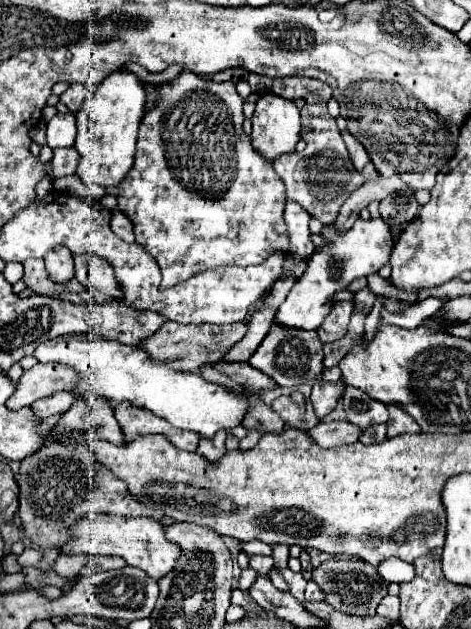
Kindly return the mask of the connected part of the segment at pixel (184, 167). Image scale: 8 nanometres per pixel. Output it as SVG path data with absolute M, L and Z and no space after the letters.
M181 73L177 79L161 85L157 89L159 101L157 107L149 113L145 113L143 123L139 127L139 139L137 139L137 153L135 153L135 165L129 171L129 175L121 181L119 189L119 209L133 221L135 225L135 239L137 243L151 253L163 273L163 287L171 287L175 283L187 281L189 277L201 273L203 269L209 267L219 267L219 265L239 265L239 267L247 267L247 265L259 265L263 263L271 253L275 251L283 251L289 253L289 243L287 243L287 225L283 223L283 207L287 203L285 199L285 187L283 181L275 175L273 165L269 161L265 161L253 147L251 147L251 139L243 133L241 125L243 125L243 99L239 97L237 89L233 83L215 83L215 81L205 81L195 73Z

